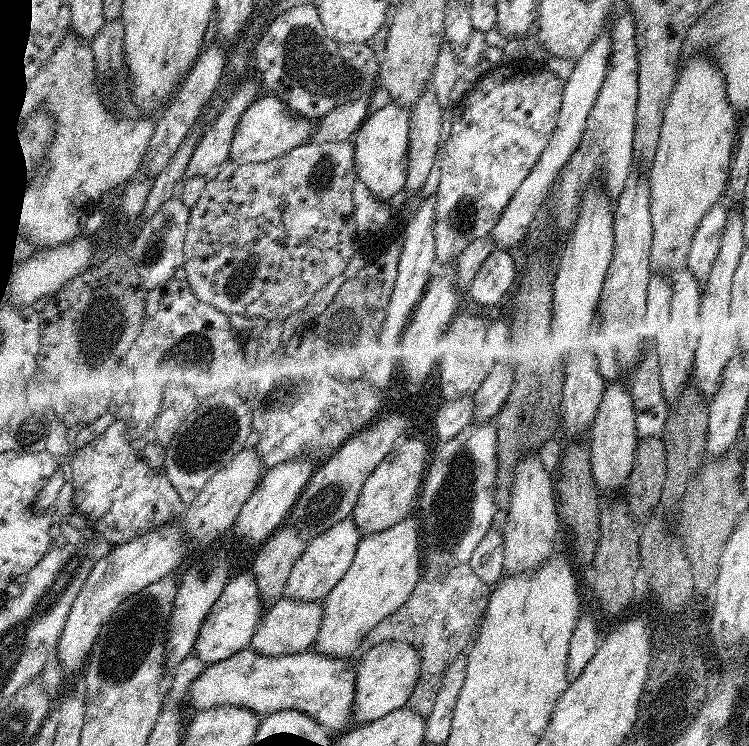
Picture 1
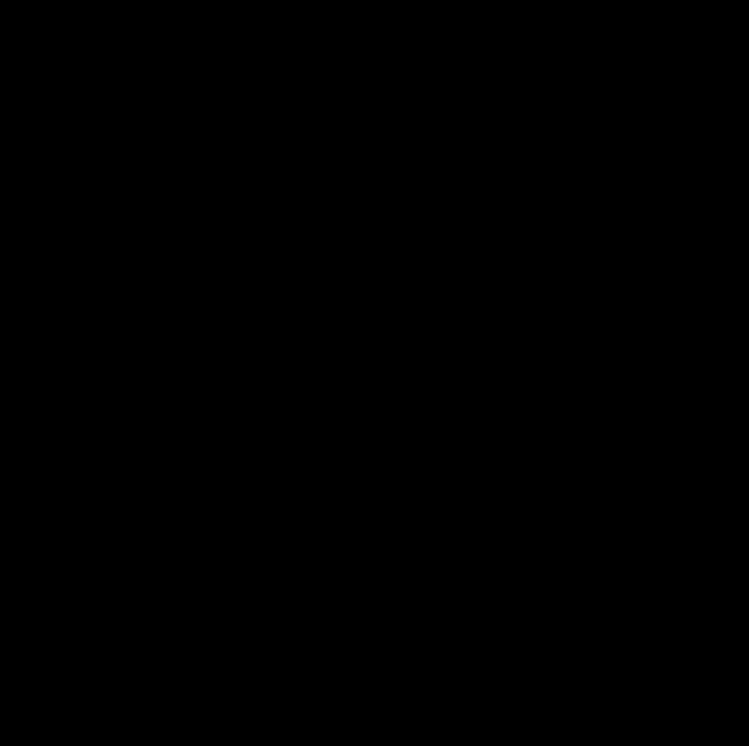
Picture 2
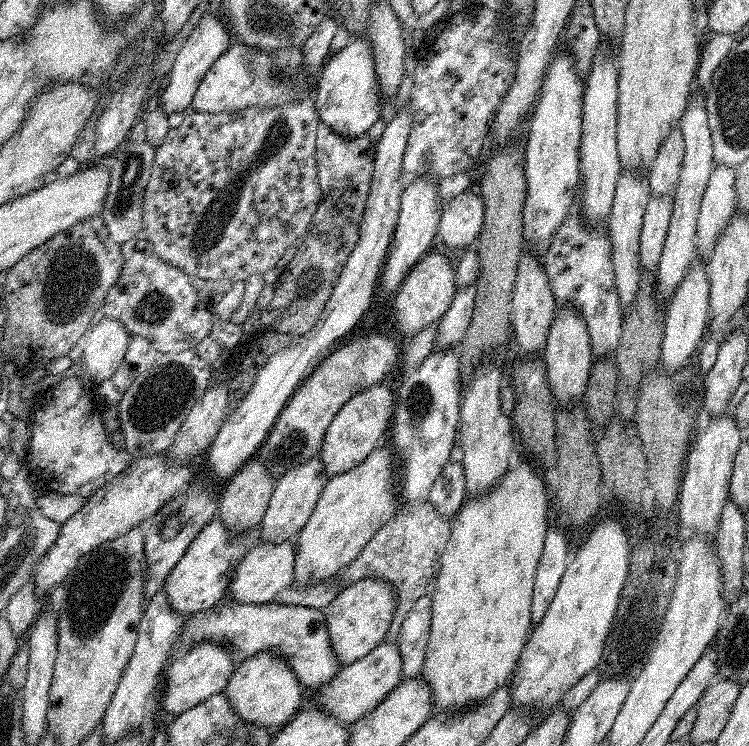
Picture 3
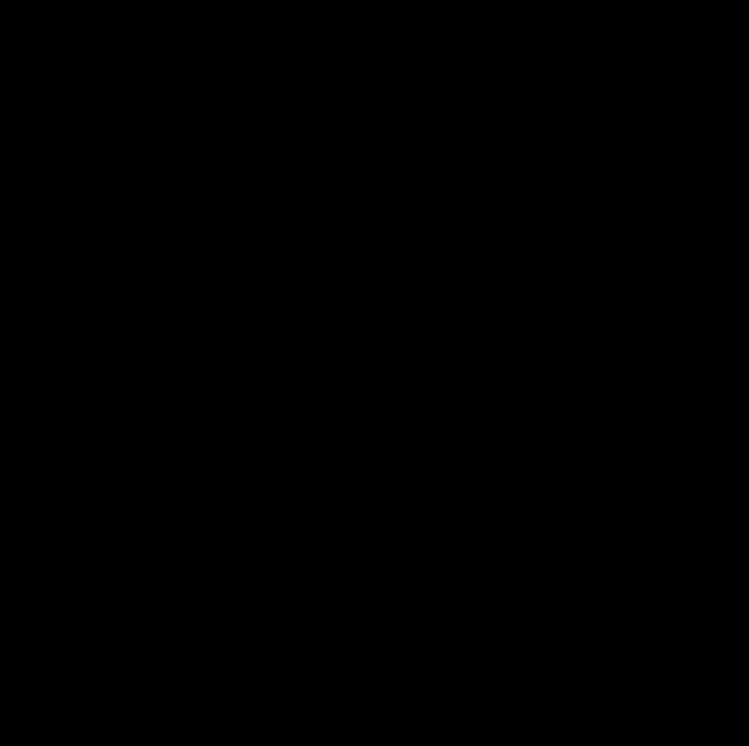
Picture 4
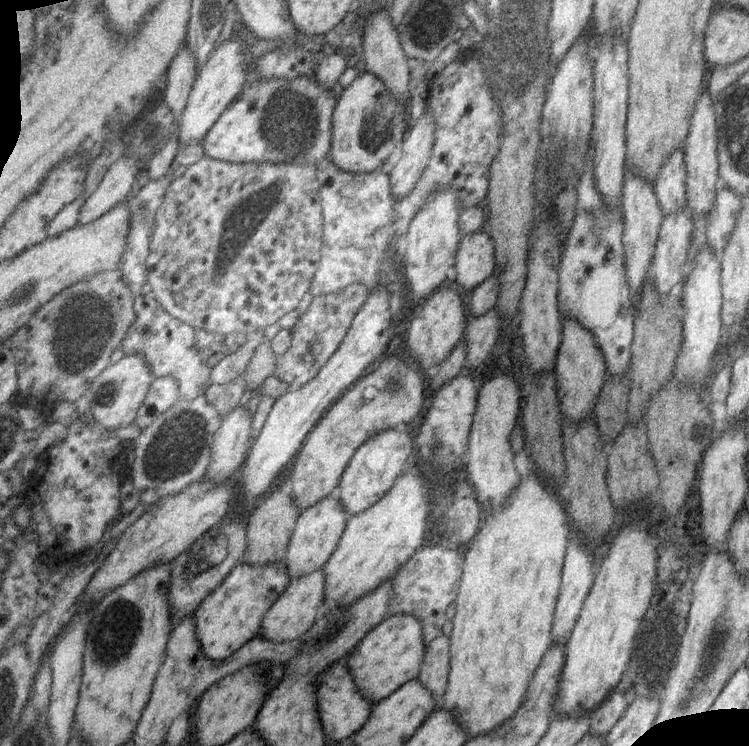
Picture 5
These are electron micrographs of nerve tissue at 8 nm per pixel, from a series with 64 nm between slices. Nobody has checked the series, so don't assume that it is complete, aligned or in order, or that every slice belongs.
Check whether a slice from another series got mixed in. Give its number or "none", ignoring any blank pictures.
none

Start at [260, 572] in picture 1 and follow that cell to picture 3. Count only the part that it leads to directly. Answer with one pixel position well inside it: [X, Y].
[243, 503]

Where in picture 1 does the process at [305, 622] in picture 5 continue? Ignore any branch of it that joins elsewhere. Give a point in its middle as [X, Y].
[290, 627]

